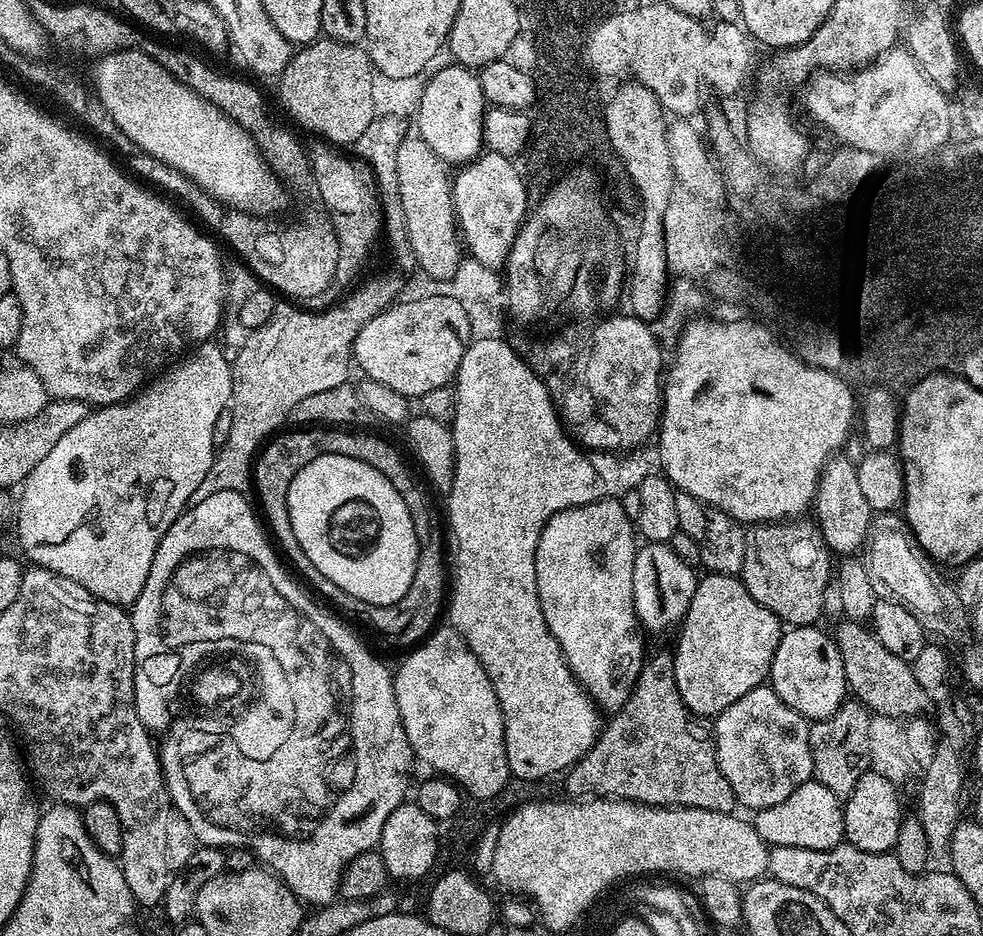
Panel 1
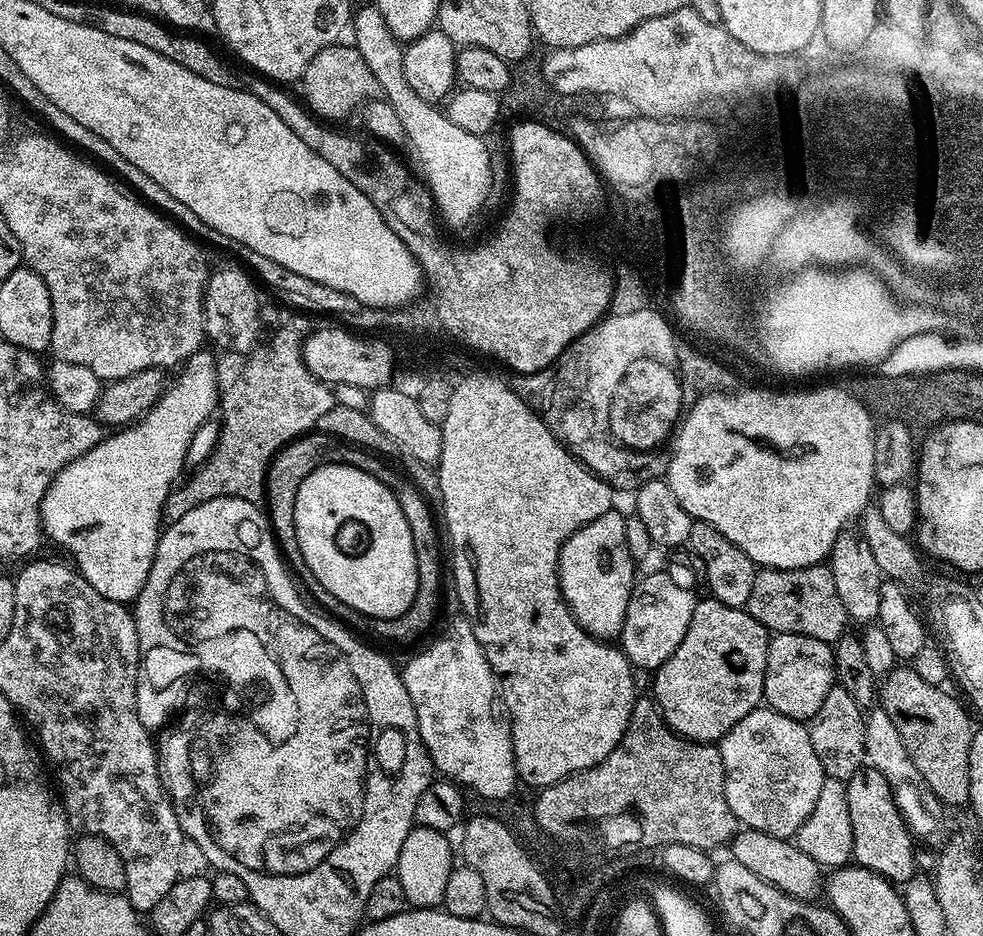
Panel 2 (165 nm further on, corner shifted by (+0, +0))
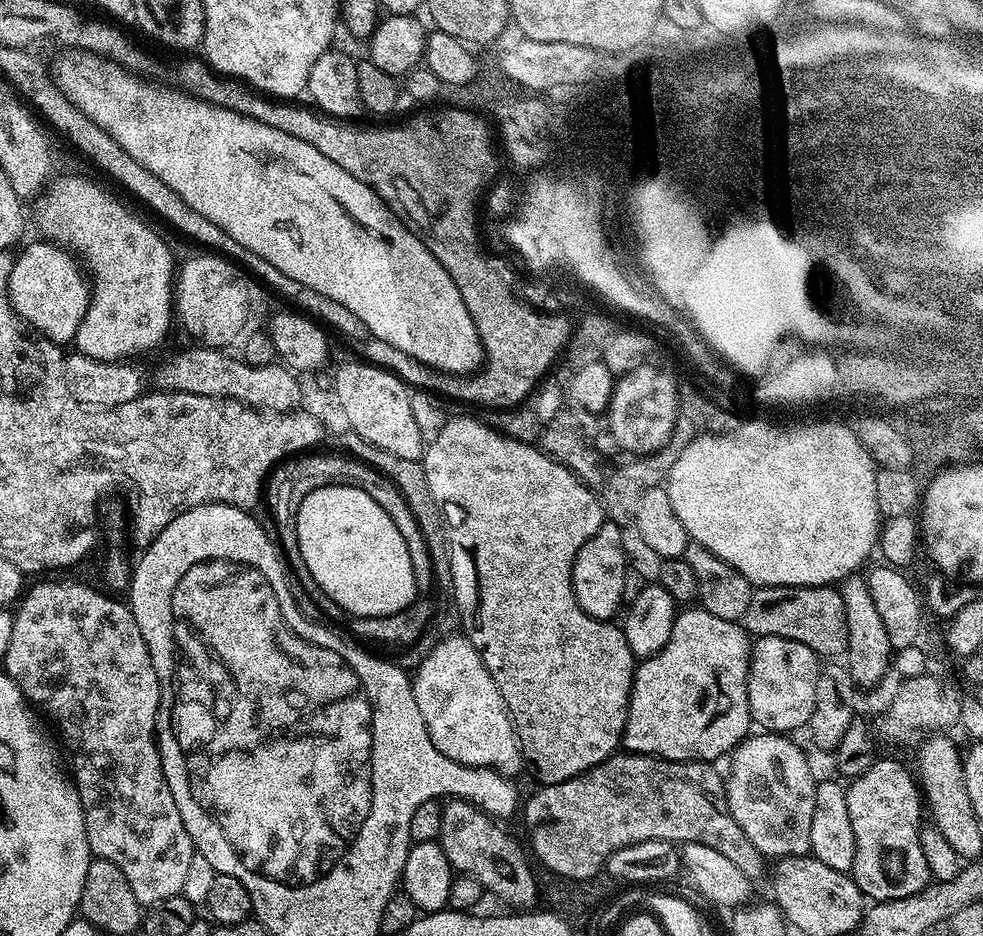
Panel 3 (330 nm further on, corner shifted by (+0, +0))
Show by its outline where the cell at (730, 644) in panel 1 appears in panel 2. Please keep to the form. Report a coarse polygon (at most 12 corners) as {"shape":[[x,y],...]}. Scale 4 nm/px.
{"shape":[[697,599],[654,672],[664,721],[718,742],[761,707],[768,629]]}

